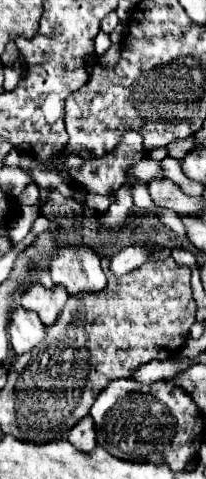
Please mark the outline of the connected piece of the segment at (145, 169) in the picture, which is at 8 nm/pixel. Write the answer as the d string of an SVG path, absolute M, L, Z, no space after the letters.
M141 160L141 162L133 164L133 166L129 166L127 176L135 178L137 182L147 182L151 178L163 178L161 166L159 166L157 160Z

